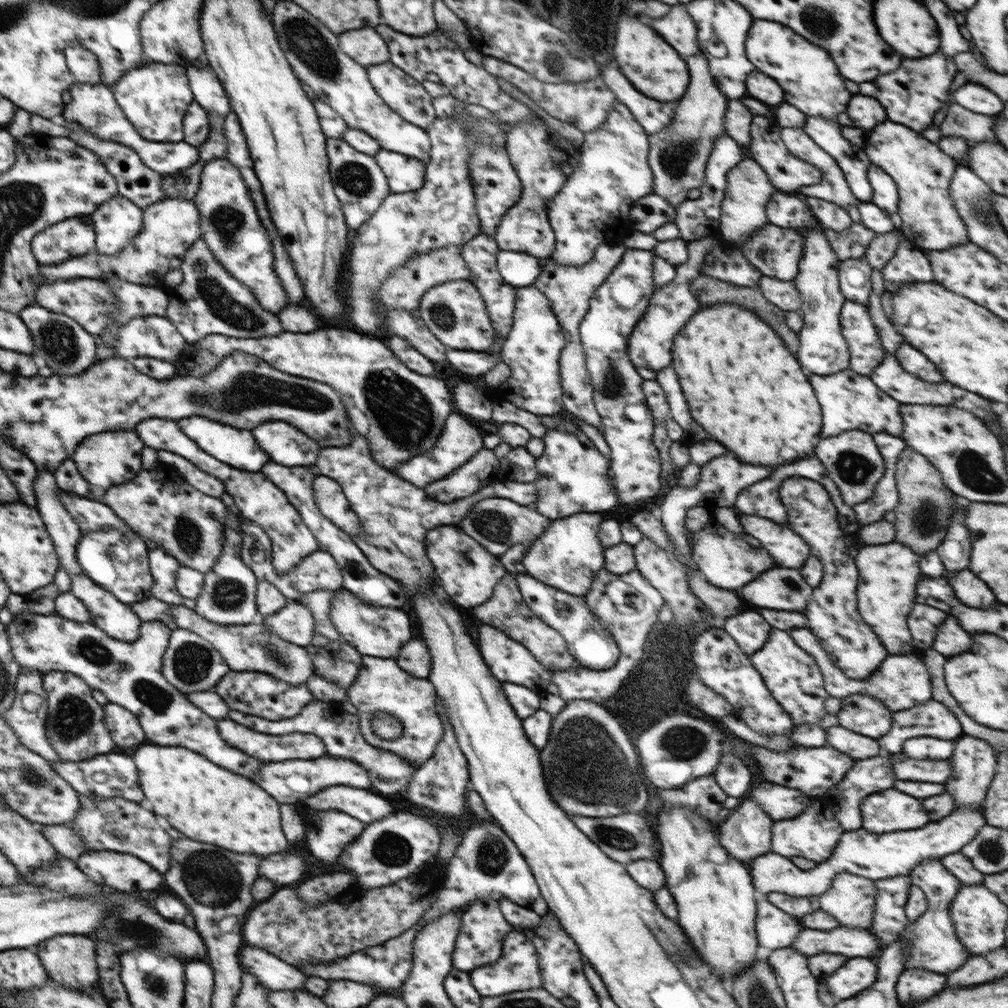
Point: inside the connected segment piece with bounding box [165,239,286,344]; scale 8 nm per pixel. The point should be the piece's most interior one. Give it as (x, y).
(209, 300)

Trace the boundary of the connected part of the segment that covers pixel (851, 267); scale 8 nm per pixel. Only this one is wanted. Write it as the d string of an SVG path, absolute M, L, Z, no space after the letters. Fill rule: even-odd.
M848 258L839 266L839 287L845 300L869 306L873 291L872 273L874 269L860 258Z

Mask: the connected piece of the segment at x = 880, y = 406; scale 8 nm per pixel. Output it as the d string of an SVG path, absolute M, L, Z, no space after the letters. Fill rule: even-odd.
M848 368L836 374L810 376L808 380L810 380L810 384L816 392L816 398L822 406L822 416L824 416L822 438L838 436L844 431L856 429L872 436L877 433L887 433L894 437L902 435L904 421L900 412L901 403L881 391L869 376L858 374Z

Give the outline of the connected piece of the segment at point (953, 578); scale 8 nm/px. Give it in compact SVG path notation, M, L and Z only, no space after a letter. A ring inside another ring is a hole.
M969 569L960 572L948 572L944 574L948 584L952 586L956 598L972 608L990 608L992 604L998 605L996 595L980 577L976 577Z

